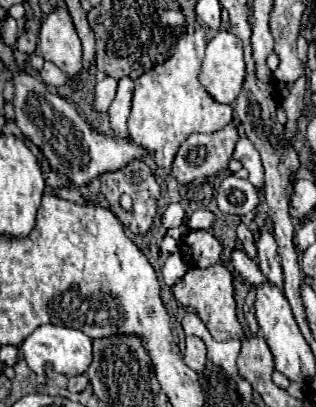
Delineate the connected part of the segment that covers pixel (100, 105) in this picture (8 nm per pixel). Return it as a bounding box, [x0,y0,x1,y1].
[94,77,118,113]

